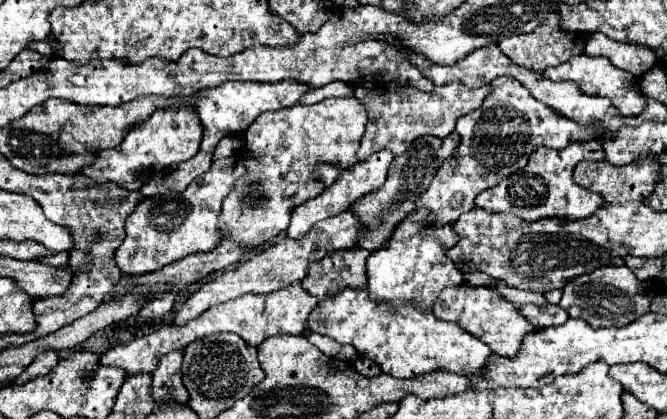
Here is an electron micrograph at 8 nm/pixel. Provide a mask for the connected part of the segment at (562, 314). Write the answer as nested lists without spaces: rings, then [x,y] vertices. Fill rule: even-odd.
[[[525,304],[521,306],[521,314],[525,318],[531,320],[531,324],[537,324],[537,326],[559,326],[559,324],[565,324],[567,322],[567,312],[561,308],[561,306],[555,306],[555,304],[545,304],[545,306],[535,306],[535,304]]]

